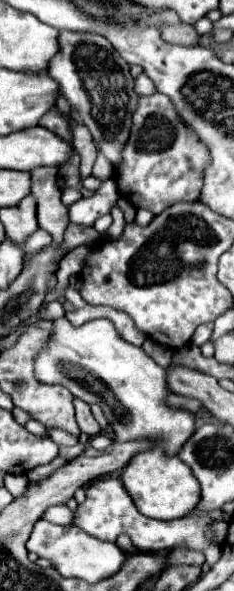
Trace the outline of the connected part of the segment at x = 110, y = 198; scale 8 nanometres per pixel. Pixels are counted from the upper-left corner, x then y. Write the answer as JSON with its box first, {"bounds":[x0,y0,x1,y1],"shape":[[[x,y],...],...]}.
{"bounds":[68,178,120,226],"shape":[[[108,178],[102,182],[102,186],[90,196],[90,198],[80,198],[68,208],[70,222],[78,226],[92,226],[100,216],[110,214],[110,210],[116,206],[120,198],[118,186],[114,178]]]}

